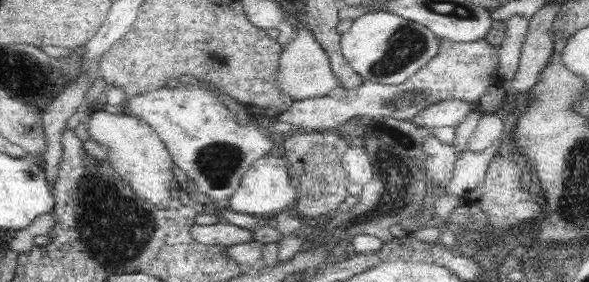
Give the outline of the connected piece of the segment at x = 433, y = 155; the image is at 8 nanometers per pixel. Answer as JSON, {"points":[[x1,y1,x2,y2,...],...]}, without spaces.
{"points":[[431,134,422,142,422,148,428,155,424,162,427,177,431,177,438,185,445,186,452,178,454,161,457,159,455,147,442,143]]}

